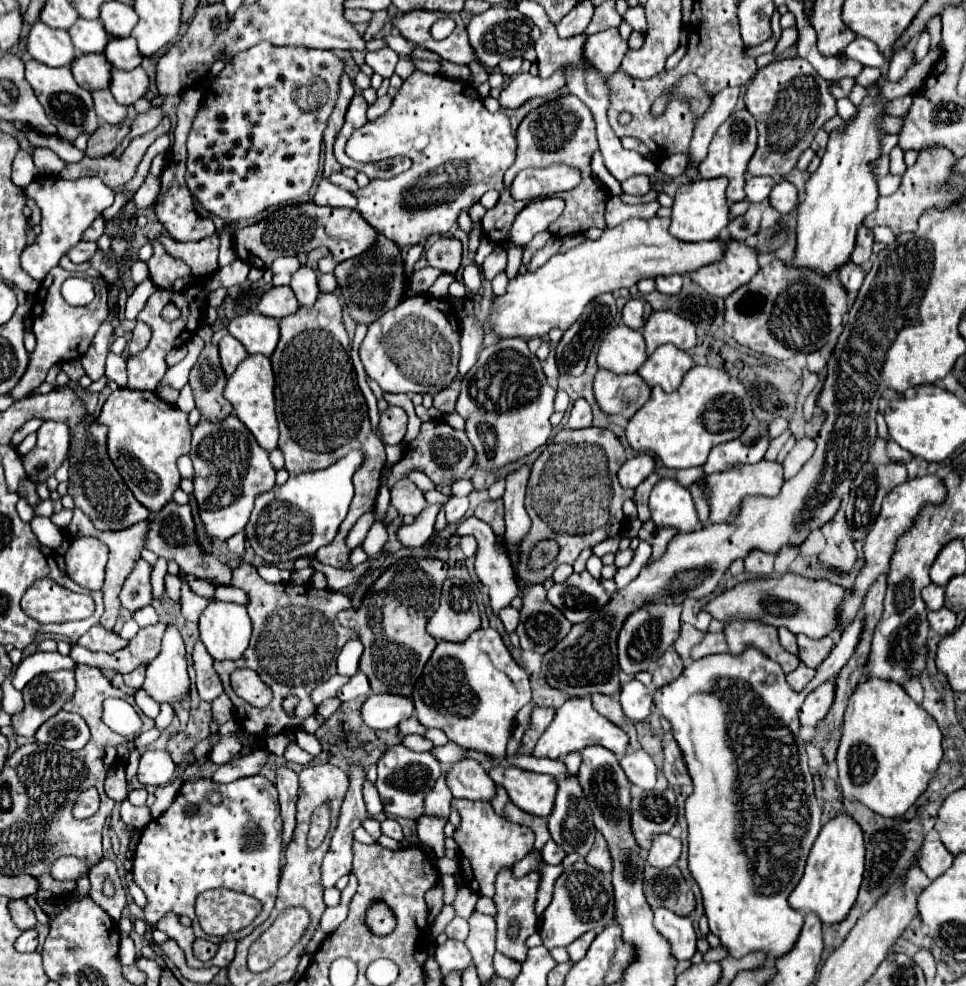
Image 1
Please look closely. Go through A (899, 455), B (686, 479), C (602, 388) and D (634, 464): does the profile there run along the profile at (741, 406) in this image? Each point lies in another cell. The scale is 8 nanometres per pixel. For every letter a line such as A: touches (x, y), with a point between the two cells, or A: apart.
A: apart
B: touches (689, 467)
C: touches (641, 406)
D: touches (644, 452)

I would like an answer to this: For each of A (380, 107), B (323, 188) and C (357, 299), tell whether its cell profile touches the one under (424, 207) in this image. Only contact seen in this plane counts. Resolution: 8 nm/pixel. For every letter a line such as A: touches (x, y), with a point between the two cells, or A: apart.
A: touches (382, 114)
B: touches (356, 200)
C: touches (391, 241)

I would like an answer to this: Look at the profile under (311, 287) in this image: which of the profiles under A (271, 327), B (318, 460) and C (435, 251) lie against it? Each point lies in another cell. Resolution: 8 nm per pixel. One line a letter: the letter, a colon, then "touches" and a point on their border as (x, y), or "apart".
A: apart
B: touches (312, 303)
C: apart

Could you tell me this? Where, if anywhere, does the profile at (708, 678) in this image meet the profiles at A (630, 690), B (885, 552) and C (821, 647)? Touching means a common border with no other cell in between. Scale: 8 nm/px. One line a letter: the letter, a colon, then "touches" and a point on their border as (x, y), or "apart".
A: touches (652, 699)
B: touches (848, 623)
C: touches (828, 655)

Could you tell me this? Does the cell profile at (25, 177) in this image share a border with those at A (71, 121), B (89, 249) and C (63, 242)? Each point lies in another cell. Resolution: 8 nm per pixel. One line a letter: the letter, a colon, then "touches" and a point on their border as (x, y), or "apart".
A: apart
B: apart
C: touches (31, 182)

